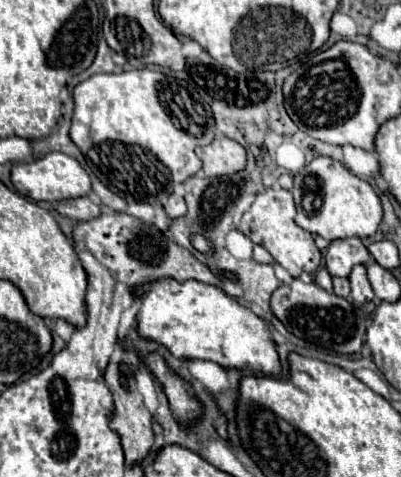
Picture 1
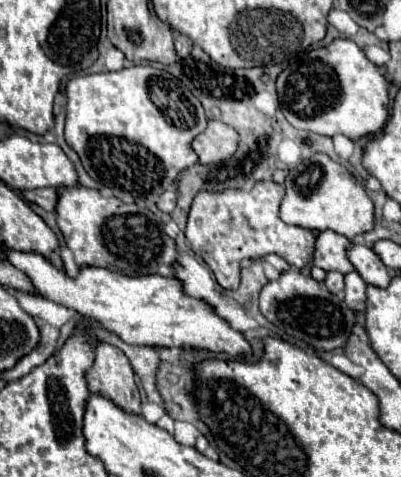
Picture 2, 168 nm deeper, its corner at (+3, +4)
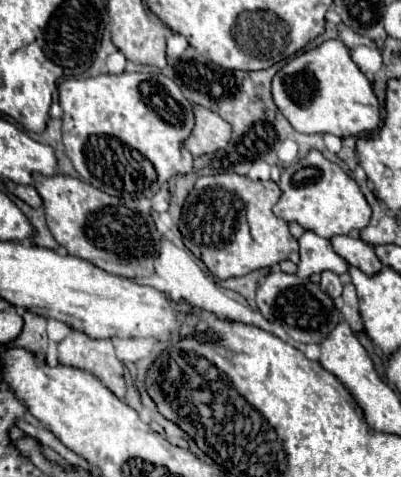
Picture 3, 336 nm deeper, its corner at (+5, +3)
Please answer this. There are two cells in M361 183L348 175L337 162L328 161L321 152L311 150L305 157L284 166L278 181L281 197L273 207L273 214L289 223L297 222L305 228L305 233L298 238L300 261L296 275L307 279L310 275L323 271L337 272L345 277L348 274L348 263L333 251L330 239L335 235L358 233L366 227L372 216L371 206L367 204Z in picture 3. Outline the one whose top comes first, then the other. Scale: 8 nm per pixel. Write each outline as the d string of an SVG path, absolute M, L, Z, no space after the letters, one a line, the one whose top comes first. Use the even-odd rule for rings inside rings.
M311 150L300 161L282 168L278 181L281 197L272 209L273 214L288 224L297 222L305 230L313 230L329 240L335 235L356 234L368 225L372 216L360 186L337 162L328 161L321 152Z
M307 229L298 238L298 244L300 261L297 264L296 275L299 279L307 279L310 275L321 274L323 271L333 271L339 276L347 276L348 263L333 251L329 239Z

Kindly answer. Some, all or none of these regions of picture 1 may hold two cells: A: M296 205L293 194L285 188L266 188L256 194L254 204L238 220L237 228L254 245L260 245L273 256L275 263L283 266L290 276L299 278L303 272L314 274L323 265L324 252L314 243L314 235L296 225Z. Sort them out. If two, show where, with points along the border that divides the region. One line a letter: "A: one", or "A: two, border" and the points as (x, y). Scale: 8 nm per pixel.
A: one

